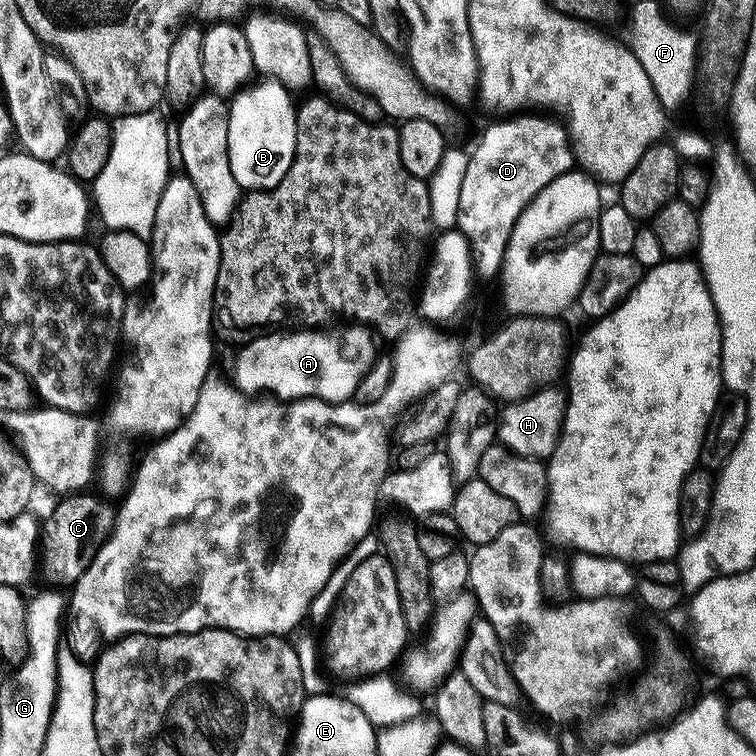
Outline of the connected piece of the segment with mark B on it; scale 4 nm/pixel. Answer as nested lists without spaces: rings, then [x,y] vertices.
[[[271,78],[238,92],[229,103],[227,158],[243,191],[267,191],[282,180],[293,162],[297,144],[296,104],[284,85]]]

